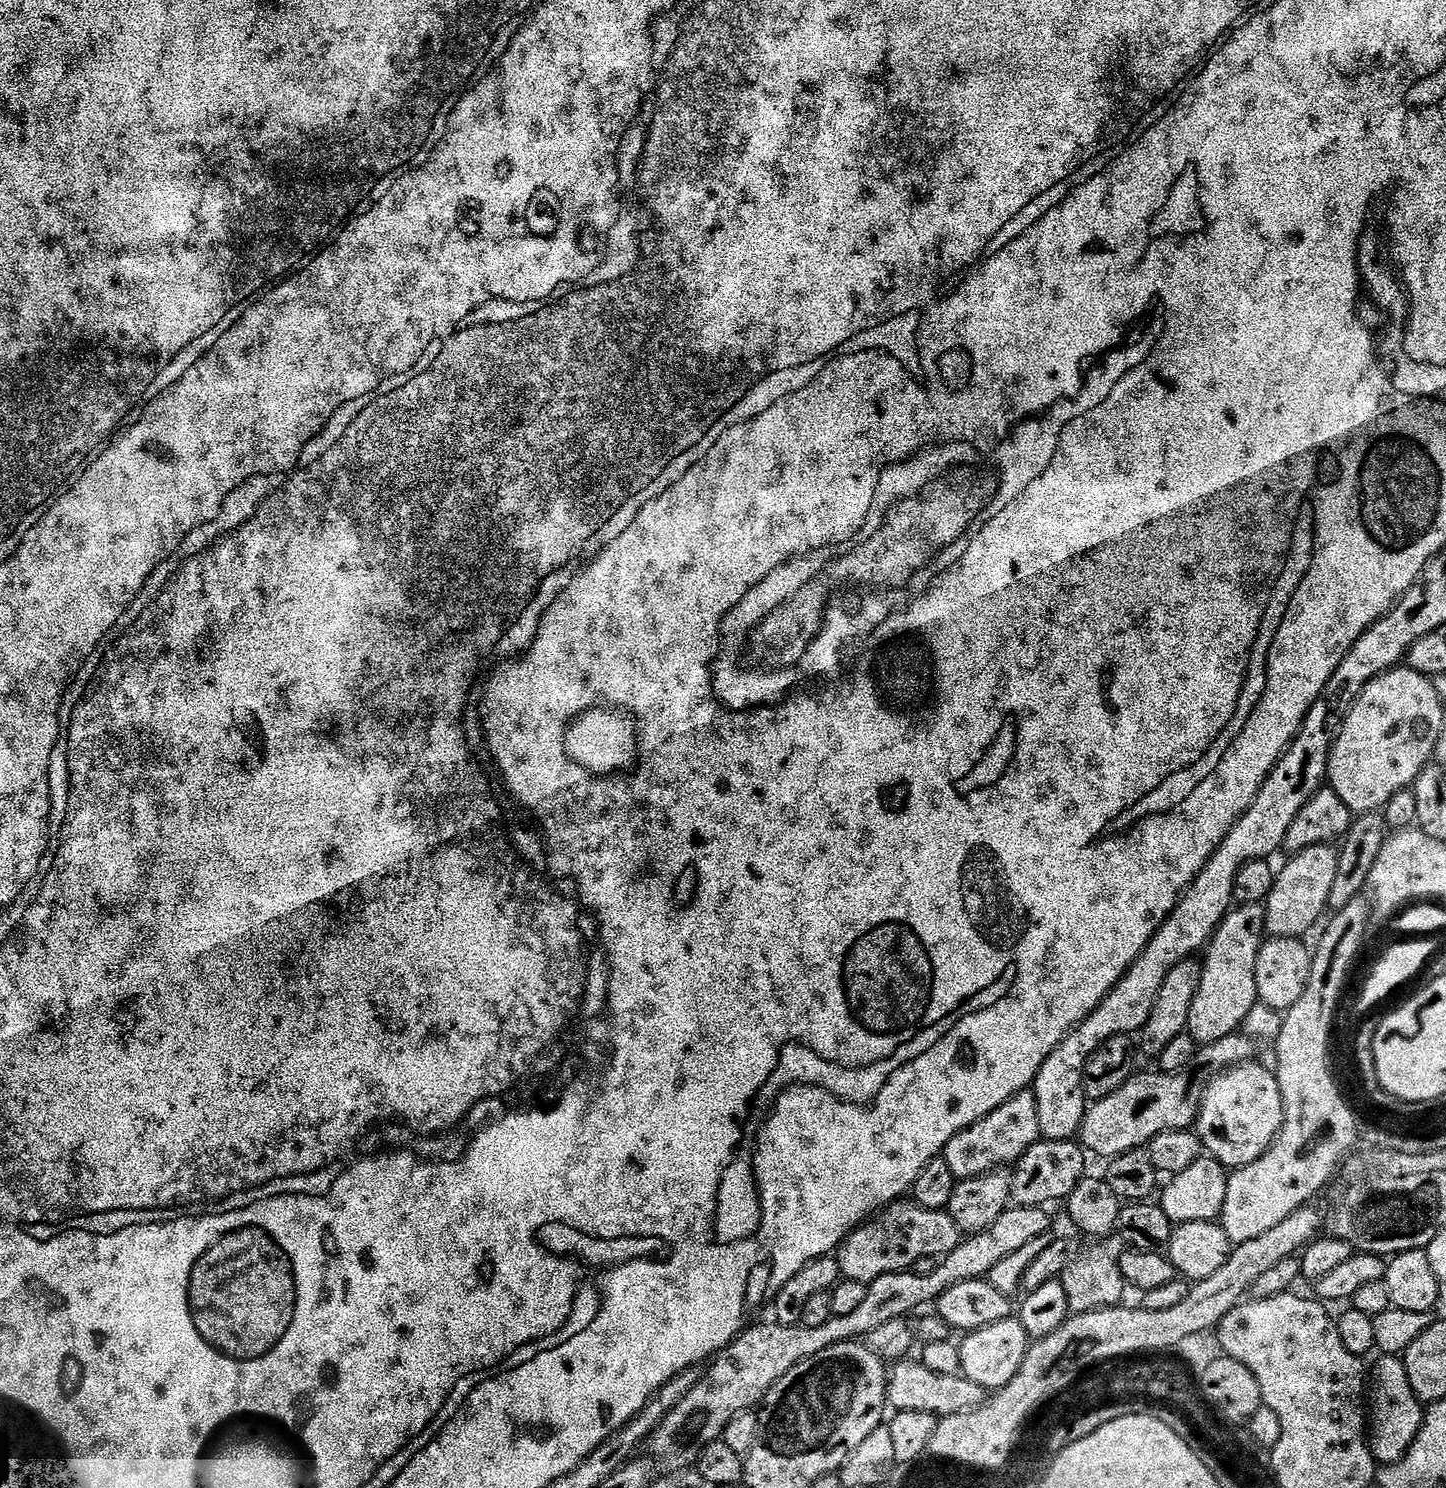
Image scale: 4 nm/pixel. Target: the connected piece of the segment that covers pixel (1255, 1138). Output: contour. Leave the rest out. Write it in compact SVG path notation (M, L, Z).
M1256 1063L1240 1064L1213 1075L1204 1101L1198 1104L1194 1131L1207 1155L1229 1170L1250 1166L1262 1158L1284 1124L1282 1094L1275 1071Z

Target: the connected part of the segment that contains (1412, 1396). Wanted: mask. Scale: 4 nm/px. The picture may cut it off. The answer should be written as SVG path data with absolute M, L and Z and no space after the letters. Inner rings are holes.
M1381 1355L1374 1366L1374 1376L1370 1378L1368 1437L1372 1456L1382 1464L1390 1464L1390 1456L1397 1456L1398 1446L1415 1440L1424 1423L1425 1409L1417 1399L1416 1393L1409 1384L1405 1364L1401 1357ZM1372 1382L1374 1384L1372 1388Z

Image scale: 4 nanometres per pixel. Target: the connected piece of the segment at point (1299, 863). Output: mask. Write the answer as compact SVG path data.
M1327 844L1310 846L1295 853L1284 869L1275 873L1273 888L1264 904L1264 927L1269 937L1307 937L1307 932L1320 920L1328 900L1333 899L1332 887L1338 873L1337 849Z

